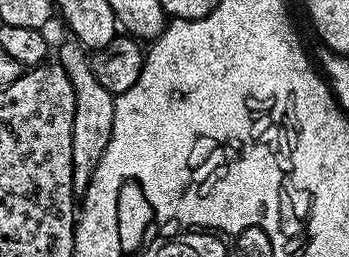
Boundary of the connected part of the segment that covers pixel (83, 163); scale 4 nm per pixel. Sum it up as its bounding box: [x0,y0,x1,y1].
[58,38,116,194]

